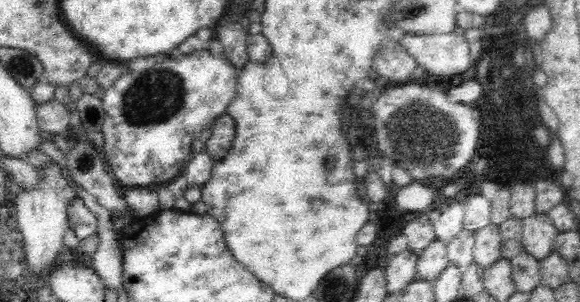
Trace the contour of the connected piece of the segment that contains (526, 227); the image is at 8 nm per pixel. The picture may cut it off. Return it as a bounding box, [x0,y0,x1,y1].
[522,213,559,261]

